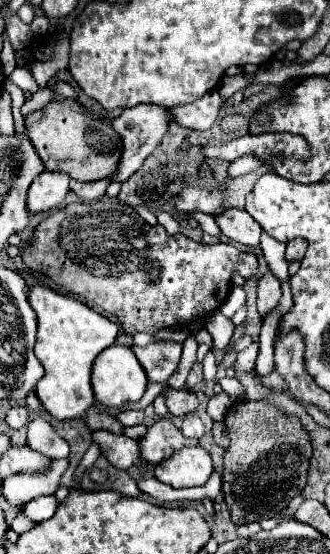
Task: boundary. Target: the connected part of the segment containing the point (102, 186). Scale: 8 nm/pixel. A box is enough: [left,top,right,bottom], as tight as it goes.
[71,179,111,201]

